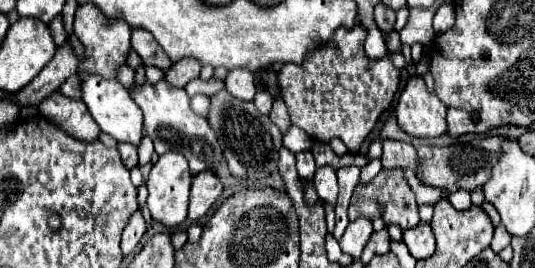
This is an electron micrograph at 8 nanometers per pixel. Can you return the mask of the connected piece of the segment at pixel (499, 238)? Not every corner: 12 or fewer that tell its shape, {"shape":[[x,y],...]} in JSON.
{"shape":[[495,226],[491,248],[501,252],[509,246],[509,238],[505,226]]}

